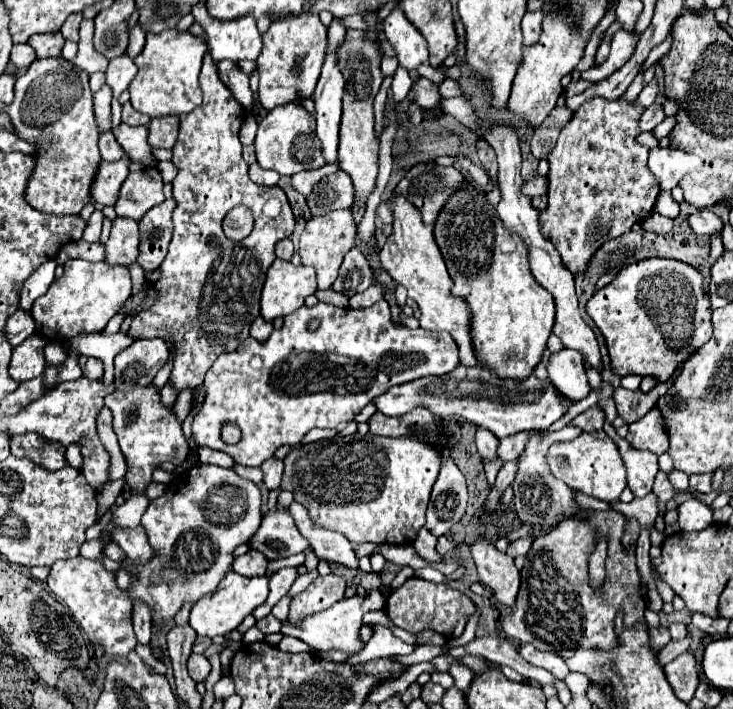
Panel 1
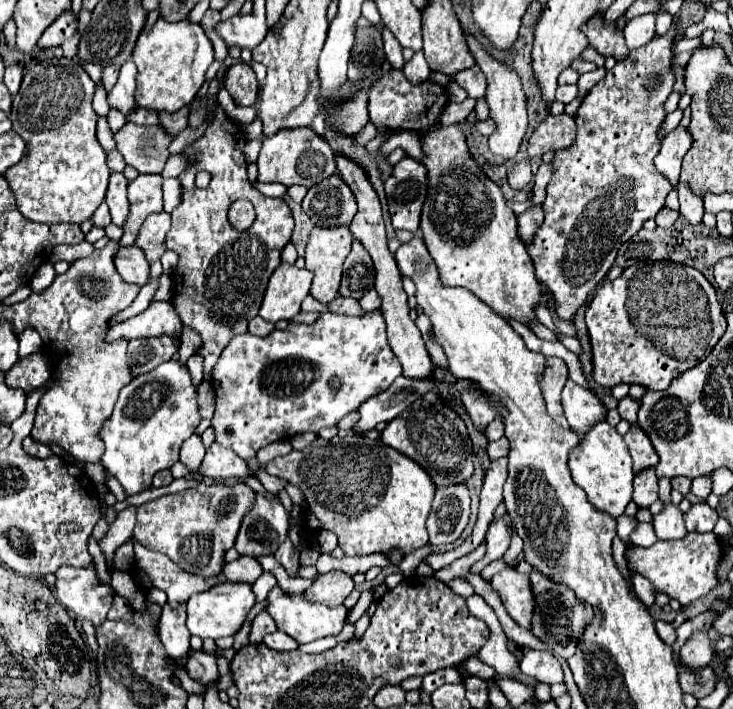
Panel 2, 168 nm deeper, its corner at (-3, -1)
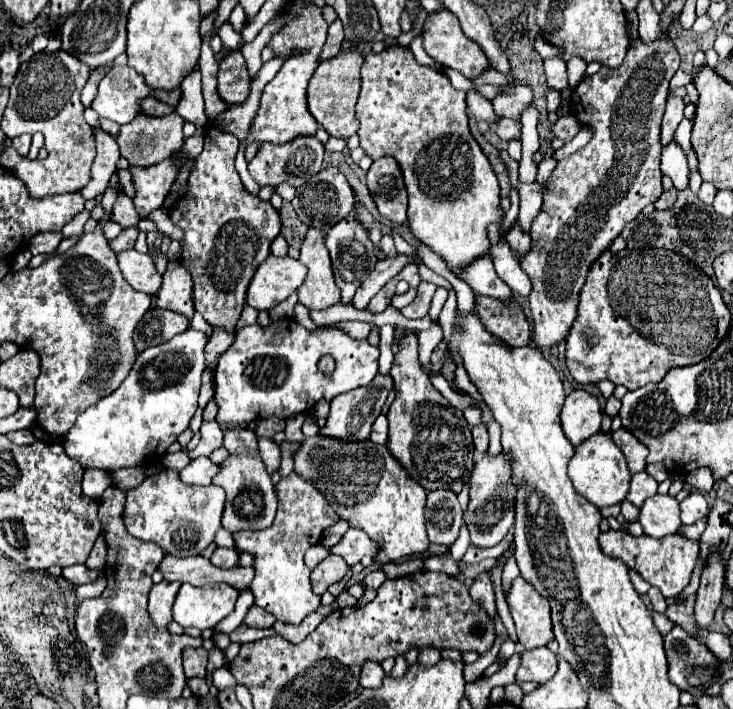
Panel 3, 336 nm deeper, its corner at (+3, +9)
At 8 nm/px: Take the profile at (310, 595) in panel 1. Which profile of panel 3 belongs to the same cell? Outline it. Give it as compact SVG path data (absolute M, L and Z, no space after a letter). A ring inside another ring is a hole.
M328 556L324 558L314 570L312 570L312 592L316 596L322 596L328 586L332 586L334 582L340 582L344 578L344 574L348 572L348 564L344 562L344 558L340 556Z

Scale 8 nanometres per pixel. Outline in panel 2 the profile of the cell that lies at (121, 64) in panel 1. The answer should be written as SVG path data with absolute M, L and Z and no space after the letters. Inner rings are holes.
M128 60L120 68L120 76L116 86L108 92L108 104L110 108L120 110L124 116L132 114L138 104L136 104L136 64Z

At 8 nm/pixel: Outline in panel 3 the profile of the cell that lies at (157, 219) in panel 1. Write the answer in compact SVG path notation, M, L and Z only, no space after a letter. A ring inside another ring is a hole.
M134 226L134 228L124 228L124 230L122 230L122 234L120 234L116 240L112 240L112 242L110 242L110 246L114 248L114 252L116 252L116 254L118 254L118 252L122 252L122 250L134 248L134 242L136 242L138 234L140 234L140 230L138 230L136 226Z

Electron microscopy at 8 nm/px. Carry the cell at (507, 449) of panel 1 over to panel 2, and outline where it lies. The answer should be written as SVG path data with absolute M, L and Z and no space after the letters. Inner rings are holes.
M500 438L496 442L488 442L488 456L490 456L490 460L496 460L496 458L506 456L508 450L510 450L510 446L508 446L508 440L506 438Z

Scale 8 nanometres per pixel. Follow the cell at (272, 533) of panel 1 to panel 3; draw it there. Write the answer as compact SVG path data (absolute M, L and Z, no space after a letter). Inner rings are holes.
M232 454L224 464L220 464L220 474L214 476L214 484L224 488L226 492L226 508L222 516L222 528L226 528L230 534L244 532L244 530L262 530L270 528L276 508L278 508L278 496L274 492L274 484L262 464L260 458L252 456L236 456Z

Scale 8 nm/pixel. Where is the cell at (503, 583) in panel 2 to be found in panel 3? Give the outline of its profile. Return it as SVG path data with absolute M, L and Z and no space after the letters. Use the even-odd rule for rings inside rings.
M522 576L510 584L506 602L516 624L518 640L524 648L546 646L554 638L548 600L542 598Z

